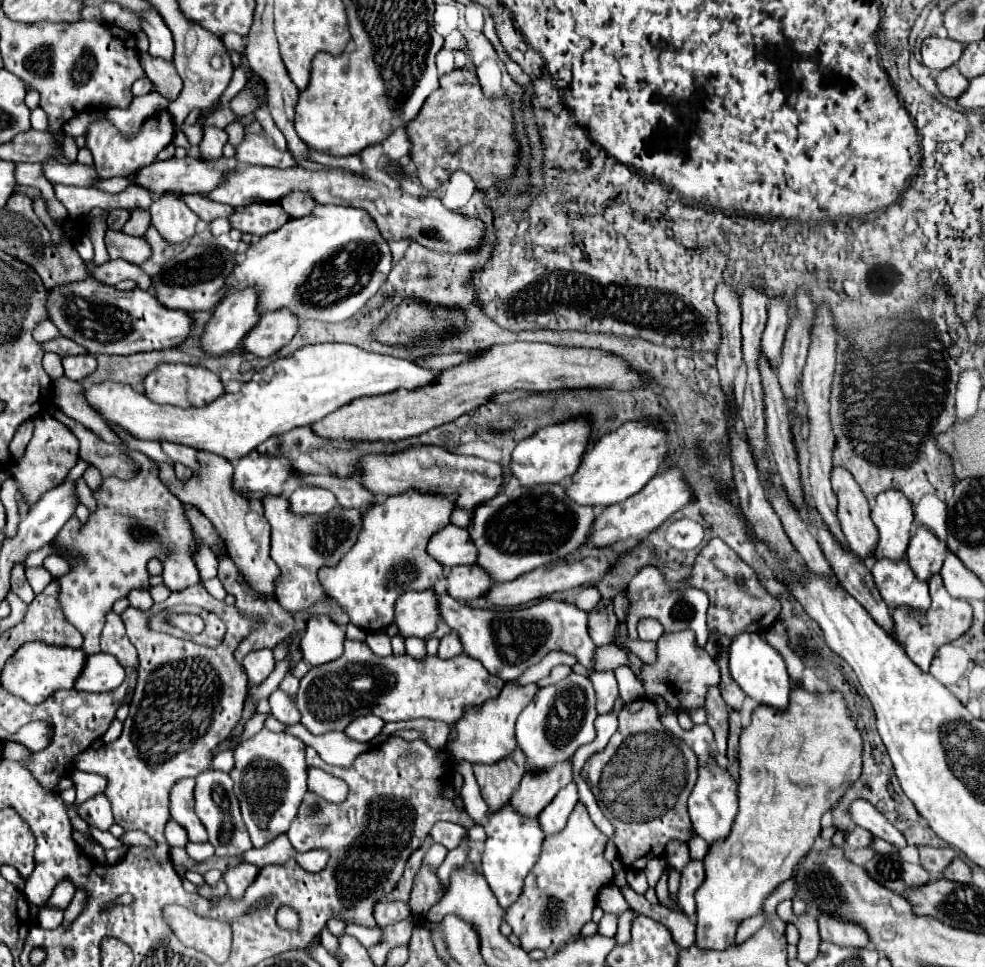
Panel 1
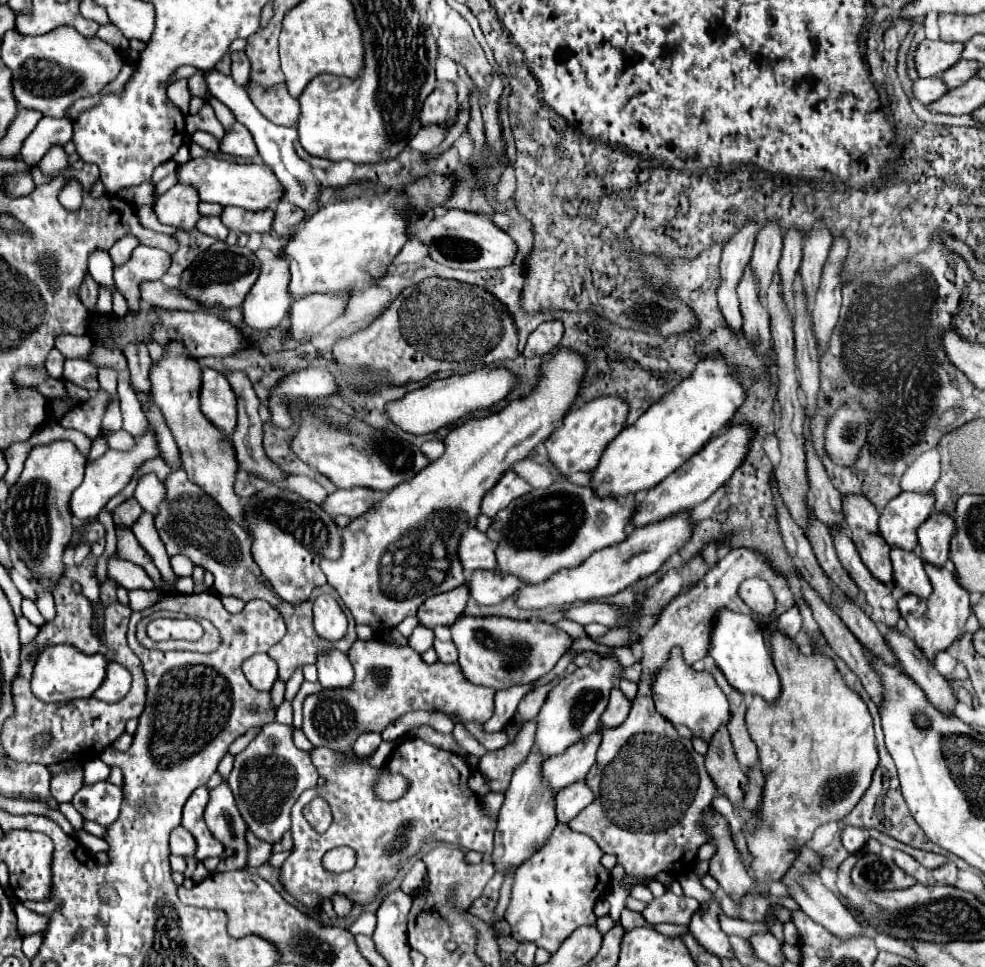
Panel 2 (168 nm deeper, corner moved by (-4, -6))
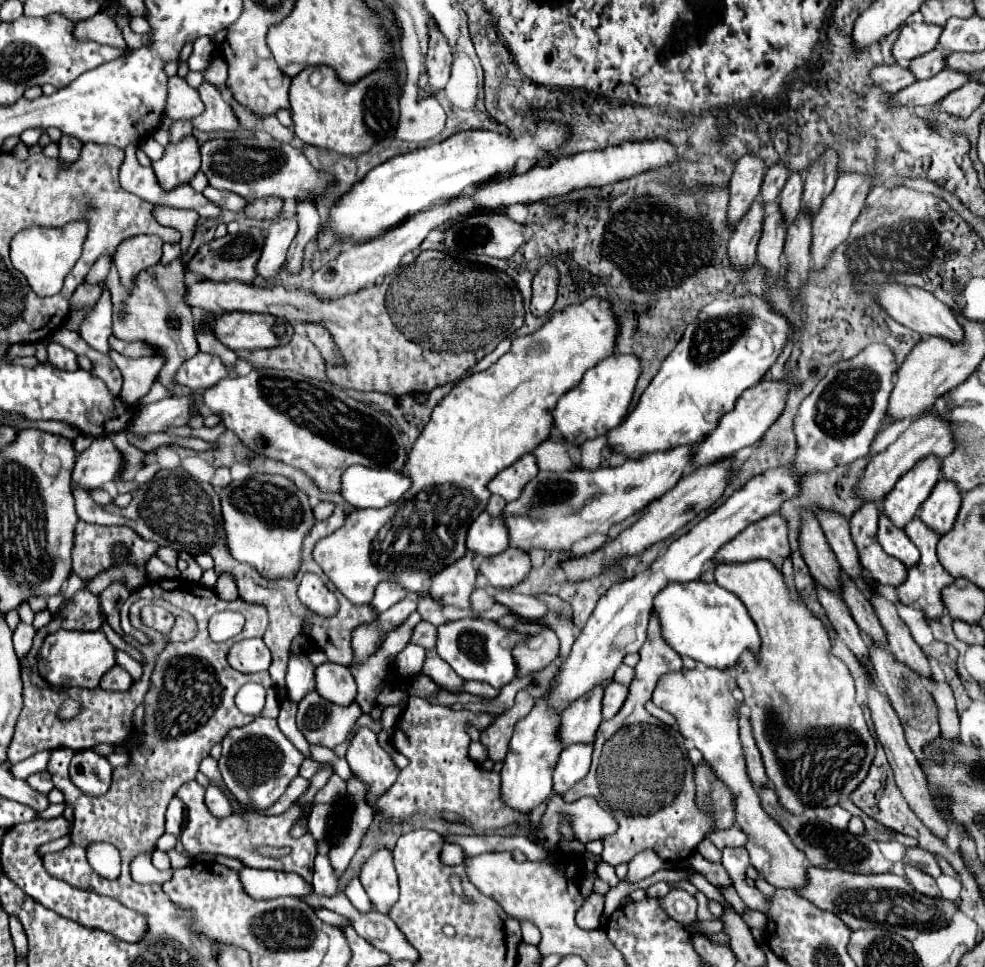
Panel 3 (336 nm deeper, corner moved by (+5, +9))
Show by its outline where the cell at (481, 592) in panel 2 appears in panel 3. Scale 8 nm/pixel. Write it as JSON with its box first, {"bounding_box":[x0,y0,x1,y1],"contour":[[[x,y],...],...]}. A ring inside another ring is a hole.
{"bounding_box":[479,548,531,588],"contour":[[[507,548],[493,558],[483,558],[479,572],[495,588],[513,588],[531,572],[531,558],[521,548]]]}

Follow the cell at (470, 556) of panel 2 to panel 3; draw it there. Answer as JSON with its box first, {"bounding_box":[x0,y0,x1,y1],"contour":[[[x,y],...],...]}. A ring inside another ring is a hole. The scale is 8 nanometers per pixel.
{"bounding_box":[467,512,509,556],"contour":[[[481,512],[467,532],[467,550],[477,556],[495,556],[509,546],[509,532],[503,518]]]}

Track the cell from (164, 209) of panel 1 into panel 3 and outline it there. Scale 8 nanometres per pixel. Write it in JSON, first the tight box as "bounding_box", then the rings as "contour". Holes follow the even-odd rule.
{"bounding_box":[153,136,201,190],"contour":[[[185,136],[179,142],[169,142],[165,146],[165,154],[153,164],[153,170],[163,190],[171,190],[177,184],[189,182],[199,168],[201,156],[195,136]]]}

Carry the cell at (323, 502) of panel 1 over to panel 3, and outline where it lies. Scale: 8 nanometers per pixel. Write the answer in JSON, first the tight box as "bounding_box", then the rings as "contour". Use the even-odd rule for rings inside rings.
{"bounding_box":[341,466,411,508],"contour":[[[351,466],[341,478],[341,494],[343,498],[353,504],[355,508],[385,508],[387,504],[395,504],[409,488],[411,480],[409,476],[403,476],[403,472],[395,470],[375,470],[375,468],[365,468],[365,466]]]}

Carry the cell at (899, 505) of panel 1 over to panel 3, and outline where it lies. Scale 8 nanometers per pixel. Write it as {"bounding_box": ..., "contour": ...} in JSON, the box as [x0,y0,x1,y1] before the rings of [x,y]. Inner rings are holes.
{"bounding_box":[883,456,943,528],"contour":[[[925,456],[899,478],[895,488],[883,500],[883,510],[895,526],[905,528],[905,524],[915,516],[917,508],[939,482],[941,468],[943,466],[937,456]]]}

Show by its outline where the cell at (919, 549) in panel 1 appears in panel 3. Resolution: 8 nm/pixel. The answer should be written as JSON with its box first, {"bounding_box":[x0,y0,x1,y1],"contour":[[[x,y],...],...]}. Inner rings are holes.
{"bounding_box":[921,478,961,534],"contour":[[[941,478],[931,496],[921,504],[921,520],[939,534],[947,534],[953,528],[961,502],[961,490],[953,482]]]}

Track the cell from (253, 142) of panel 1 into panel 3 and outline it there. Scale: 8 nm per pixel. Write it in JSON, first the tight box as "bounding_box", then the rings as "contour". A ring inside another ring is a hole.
{"bounding_box":[191,82,239,132],"contour":[[[203,82],[199,86],[199,96],[205,104],[205,110],[203,110],[201,116],[191,120],[193,128],[205,130],[205,132],[211,132],[211,130],[239,130],[239,122],[237,122],[237,118],[231,110],[231,106],[223,100],[221,92],[213,84]]]}

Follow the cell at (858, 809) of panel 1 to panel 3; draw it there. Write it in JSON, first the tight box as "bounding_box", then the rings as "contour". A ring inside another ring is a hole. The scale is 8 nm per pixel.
{"bounding_box":[905,865,942,898],"contour":[[[906,865],[905,876],[909,878],[909,882],[913,884],[915,890],[919,890],[921,894],[931,896],[931,898],[942,898],[935,879],[928,874],[923,874],[919,868],[913,868],[911,865]]]}

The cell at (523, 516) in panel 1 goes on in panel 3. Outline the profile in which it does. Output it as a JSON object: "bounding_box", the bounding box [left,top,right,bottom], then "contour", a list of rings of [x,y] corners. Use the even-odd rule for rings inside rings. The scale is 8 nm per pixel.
{"bounding_box":[503,446,693,552],"contour":[[[693,446],[673,448],[671,452],[651,452],[651,456],[629,458],[617,468],[577,468],[561,474],[539,472],[539,476],[525,486],[521,498],[505,506],[503,520],[509,528],[511,546],[561,552],[589,534],[607,534],[613,524],[633,516],[651,500],[669,492],[683,474],[691,472],[691,448]]]}

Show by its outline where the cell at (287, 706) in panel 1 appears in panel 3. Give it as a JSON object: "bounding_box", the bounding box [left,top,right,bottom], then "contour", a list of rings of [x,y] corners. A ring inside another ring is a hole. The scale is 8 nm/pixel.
{"bounding_box":[285,652,315,702],"contour":[[[305,652],[289,656],[289,668],[285,680],[287,680],[289,698],[293,702],[303,700],[307,692],[315,690],[315,664],[311,664]]]}

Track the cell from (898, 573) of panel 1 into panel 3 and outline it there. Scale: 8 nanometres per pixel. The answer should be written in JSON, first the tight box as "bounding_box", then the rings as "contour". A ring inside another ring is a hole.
{"bounding_box":[879,512,919,568],"contour":[[[879,512],[879,544],[883,546],[883,550],[889,556],[899,558],[907,568],[915,566],[915,562],[919,562],[919,550],[915,548],[915,544],[911,544],[911,540],[905,536],[905,532],[901,528],[897,528],[895,524],[891,524],[891,520]]]}

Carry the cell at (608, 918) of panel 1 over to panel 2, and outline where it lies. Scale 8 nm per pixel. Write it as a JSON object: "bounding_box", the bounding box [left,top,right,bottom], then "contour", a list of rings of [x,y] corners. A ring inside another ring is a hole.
{"bounding_box":[607,880,629,925],"contour":[[[614,880],[611,881],[612,889],[607,895],[610,903],[610,917],[614,921],[614,925],[620,925],[620,914],[625,908],[625,901],[629,896],[627,892]]]}

